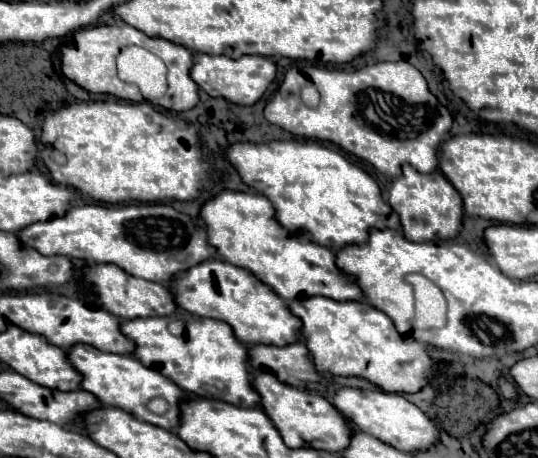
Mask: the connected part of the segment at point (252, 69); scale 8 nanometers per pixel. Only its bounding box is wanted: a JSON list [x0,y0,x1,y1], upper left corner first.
[191,55,275,105]

